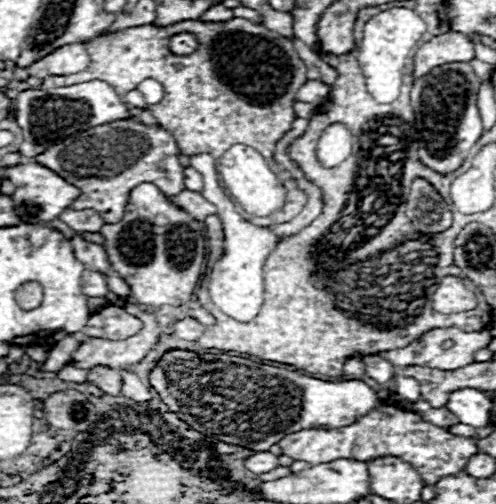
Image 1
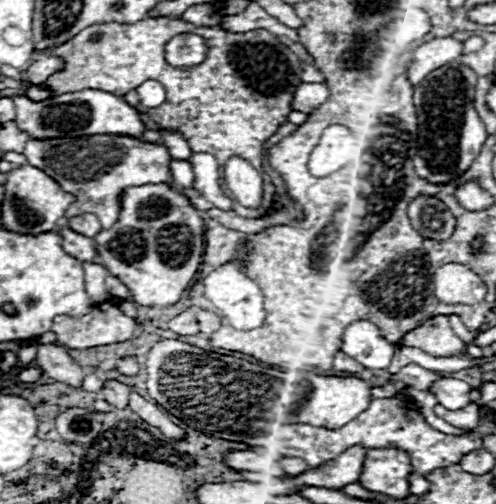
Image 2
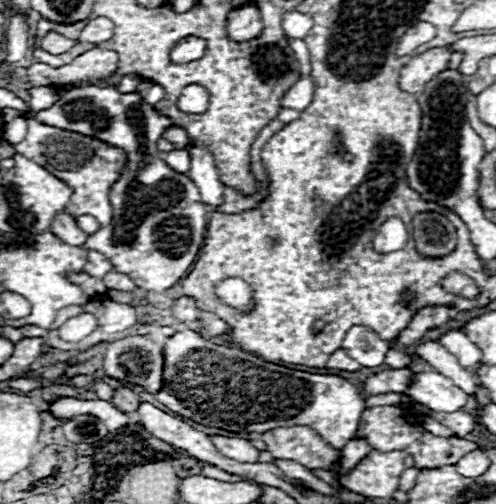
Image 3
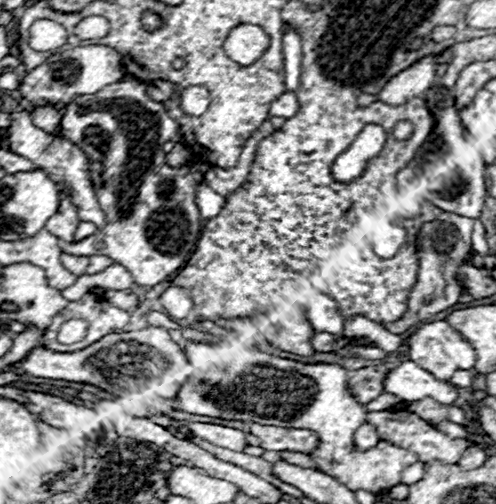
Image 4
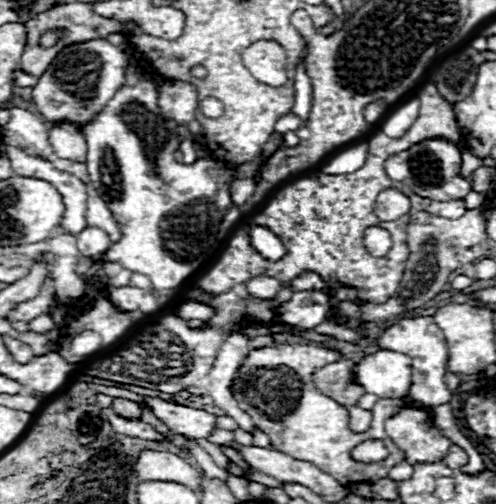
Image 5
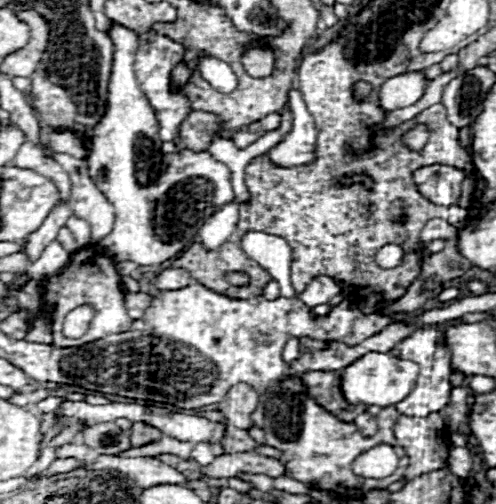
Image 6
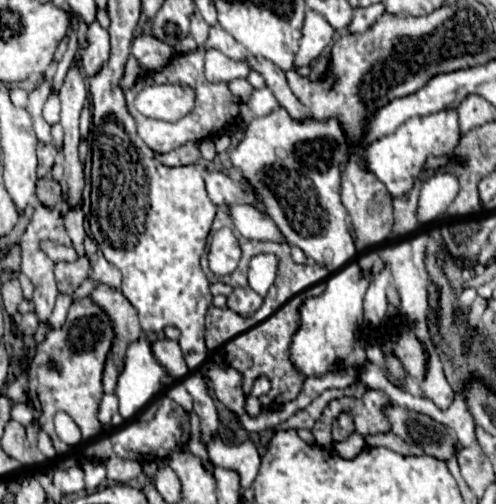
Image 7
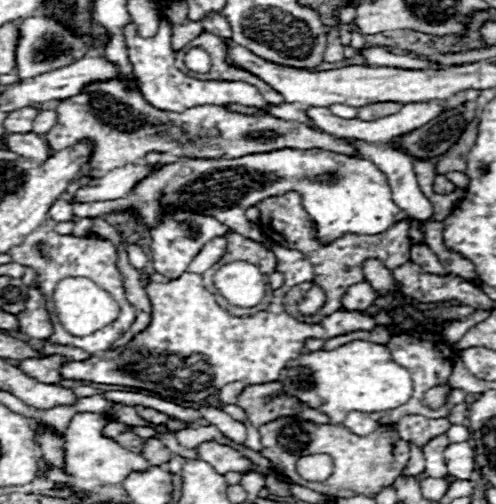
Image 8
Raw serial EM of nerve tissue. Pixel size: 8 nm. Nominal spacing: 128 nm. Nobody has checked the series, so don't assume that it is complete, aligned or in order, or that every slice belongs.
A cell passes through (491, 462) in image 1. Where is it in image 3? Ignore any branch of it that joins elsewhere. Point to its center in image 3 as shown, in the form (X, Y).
(475, 465)

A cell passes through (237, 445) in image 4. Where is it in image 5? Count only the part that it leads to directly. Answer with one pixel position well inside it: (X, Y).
(188, 421)

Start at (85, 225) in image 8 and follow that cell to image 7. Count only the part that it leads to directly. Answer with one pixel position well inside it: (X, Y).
(239, 87)

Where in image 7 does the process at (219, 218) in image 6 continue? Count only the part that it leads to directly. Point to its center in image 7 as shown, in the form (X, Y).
(250, 222)

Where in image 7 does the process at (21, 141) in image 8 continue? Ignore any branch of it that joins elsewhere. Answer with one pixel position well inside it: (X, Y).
(316, 34)

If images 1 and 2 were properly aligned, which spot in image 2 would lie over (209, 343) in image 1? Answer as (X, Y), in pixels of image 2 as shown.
(208, 347)

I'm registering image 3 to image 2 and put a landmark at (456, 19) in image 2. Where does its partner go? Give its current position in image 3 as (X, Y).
(455, 23)

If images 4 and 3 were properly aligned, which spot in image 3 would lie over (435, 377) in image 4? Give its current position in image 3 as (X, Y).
(431, 380)

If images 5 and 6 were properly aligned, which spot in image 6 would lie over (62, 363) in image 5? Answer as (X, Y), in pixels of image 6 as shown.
(49, 348)

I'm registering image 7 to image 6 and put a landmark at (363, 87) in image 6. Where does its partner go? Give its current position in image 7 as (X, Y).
(424, 327)

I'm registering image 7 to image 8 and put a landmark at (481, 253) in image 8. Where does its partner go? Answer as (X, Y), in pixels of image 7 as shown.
(280, 471)

